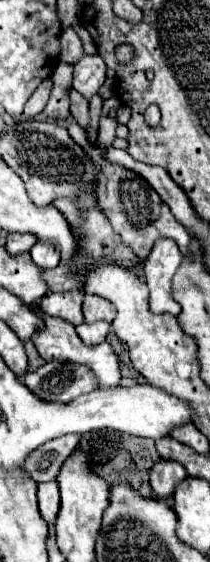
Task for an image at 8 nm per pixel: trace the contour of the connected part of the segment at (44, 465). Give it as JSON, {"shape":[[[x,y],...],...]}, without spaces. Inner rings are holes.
{"shape":[[[66,434],[54,440],[48,440],[28,458],[28,472],[36,482],[56,480],[66,458],[78,448],[80,434]]]}

